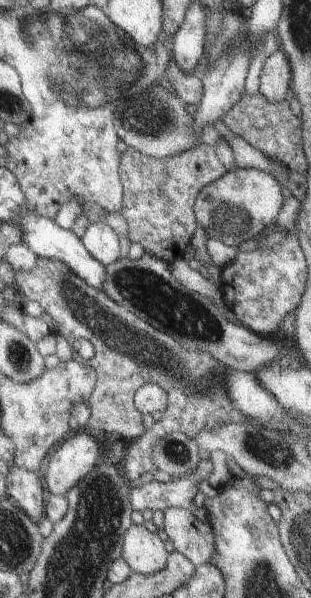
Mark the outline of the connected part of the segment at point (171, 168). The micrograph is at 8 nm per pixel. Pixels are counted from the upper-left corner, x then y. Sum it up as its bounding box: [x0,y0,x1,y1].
[119,144,232,261]

